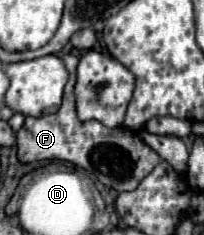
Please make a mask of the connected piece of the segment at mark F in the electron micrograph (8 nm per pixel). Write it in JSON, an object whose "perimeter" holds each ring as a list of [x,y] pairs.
{"perimeter":[[[67,54],[63,58],[69,70],[69,82],[65,86],[65,96],[59,112],[47,114],[41,118],[27,116],[21,130],[17,132],[17,158],[21,164],[41,162],[41,160],[65,160],[75,166],[85,168],[87,172],[95,174],[101,184],[113,188],[117,192],[133,190],[137,184],[161,162],[161,156],[143,142],[139,132],[133,132],[125,126],[107,128],[97,120],[81,122],[75,110],[75,78],[77,78],[77,56]]]}

